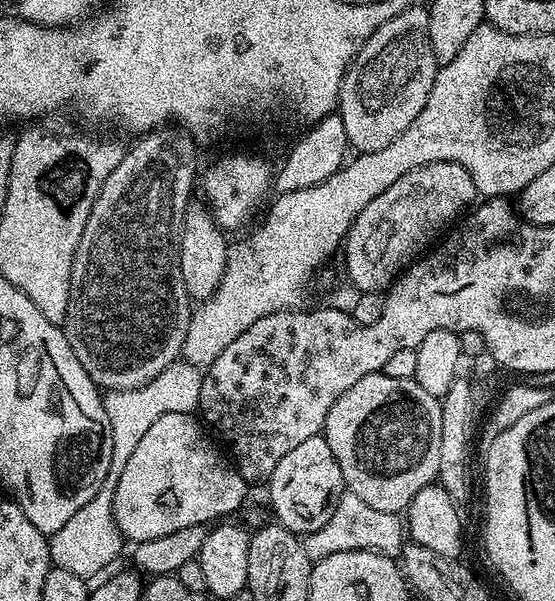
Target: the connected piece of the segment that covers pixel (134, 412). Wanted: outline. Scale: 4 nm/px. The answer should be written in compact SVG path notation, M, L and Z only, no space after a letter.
M184 362L172 363L166 369L162 369L162 373L158 373L158 377L154 377L154 381L150 381L136 390L110 391L105 394L104 408L111 431L110 470L106 473L106 479L102 481L98 493L90 499L89 503L100 503L100 507L104 507L104 503L113 499L114 489L117 488L117 481L122 475L127 458L134 453L135 446L138 445L143 434L160 417L165 416L166 413L193 414L199 408L204 377L201 368L198 369L194 364Z

